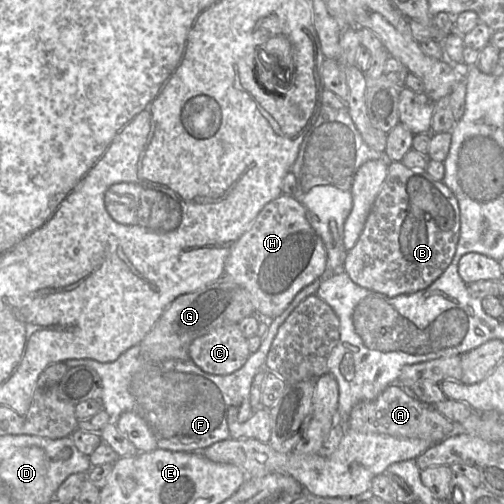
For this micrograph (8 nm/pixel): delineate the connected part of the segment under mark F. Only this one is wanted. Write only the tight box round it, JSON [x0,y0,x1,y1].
[68,311,291,452]

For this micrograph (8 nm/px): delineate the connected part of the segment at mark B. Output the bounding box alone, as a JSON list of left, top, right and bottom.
[343,160,460,297]

